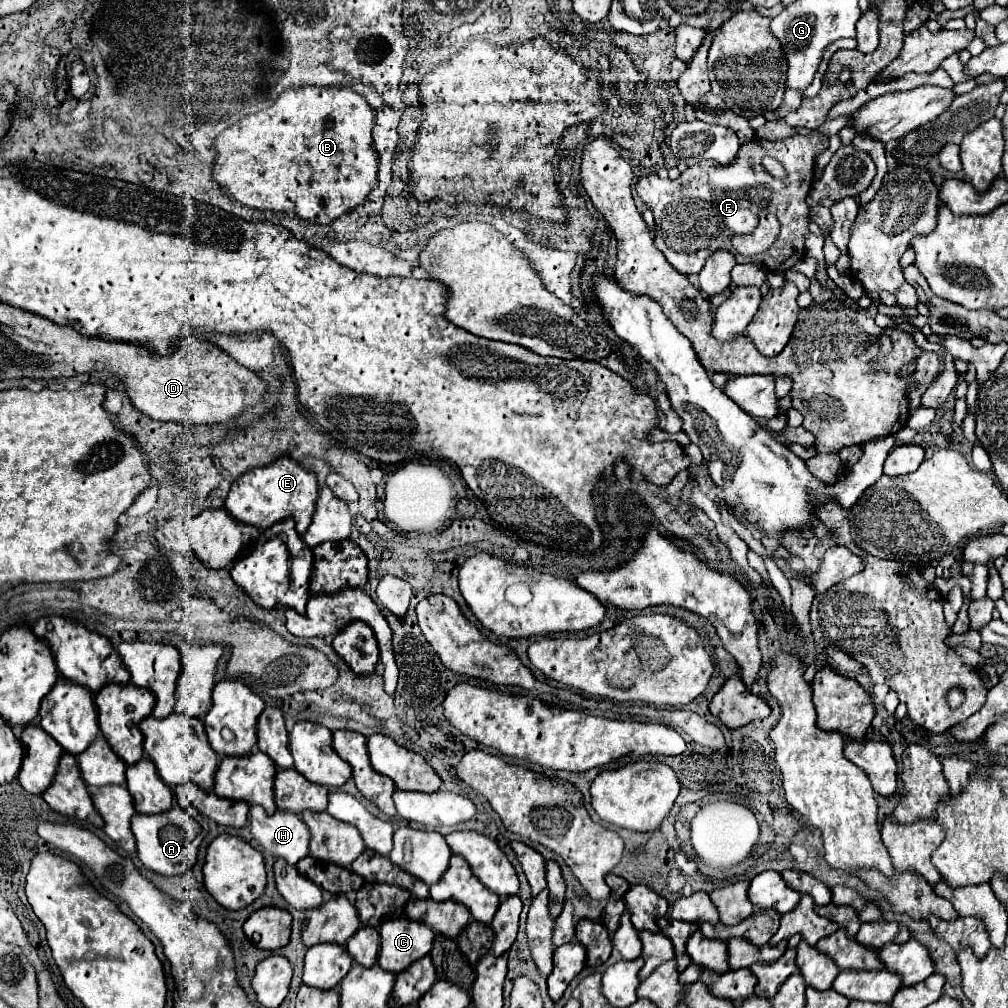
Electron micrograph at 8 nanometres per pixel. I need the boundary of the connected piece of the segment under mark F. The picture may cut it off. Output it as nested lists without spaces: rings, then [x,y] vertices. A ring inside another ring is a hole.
[[[793,135],[783,141],[753,139],[751,143],[741,145],[741,153],[729,165],[719,165],[711,159],[705,159],[705,163],[693,165],[683,171],[675,181],[661,179],[659,175],[641,177],[635,189],[655,215],[655,245],[663,251],[665,259],[683,275],[699,275],[705,259],[715,251],[729,251],[735,255],[737,263],[755,263],[771,271],[783,273],[795,267],[805,255],[805,235],[809,233],[811,209],[807,205],[807,195],[813,183],[813,159],[825,147],[827,139],[817,139],[817,135]],[[765,155],[783,163],[787,171],[783,179],[775,179],[761,165],[761,159]],[[695,205],[701,205],[701,223],[697,223],[697,227],[691,227],[691,223],[687,223],[689,215],[685,209]],[[767,207],[773,207],[773,215],[781,223],[777,247],[783,249],[769,251],[757,257],[739,255],[731,247],[731,237],[751,233],[757,227],[759,213]]]

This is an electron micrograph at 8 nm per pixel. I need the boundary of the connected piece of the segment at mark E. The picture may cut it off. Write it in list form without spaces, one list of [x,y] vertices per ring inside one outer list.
[[[279,459],[277,463],[271,463],[269,467],[263,467],[263,469],[259,467],[239,477],[229,491],[225,509],[235,521],[253,525],[257,529],[269,529],[271,525],[291,517],[295,521],[297,533],[303,535],[305,529],[311,525],[317,495],[319,495],[319,489],[317,489],[317,479],[313,473],[307,473],[293,459]]]

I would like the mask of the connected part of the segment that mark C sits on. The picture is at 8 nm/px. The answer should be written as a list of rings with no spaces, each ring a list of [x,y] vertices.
[[[395,919],[393,923],[385,923],[379,935],[381,949],[377,963],[381,969],[391,973],[401,973],[411,963],[425,957],[431,951],[435,939],[431,927],[409,919]]]

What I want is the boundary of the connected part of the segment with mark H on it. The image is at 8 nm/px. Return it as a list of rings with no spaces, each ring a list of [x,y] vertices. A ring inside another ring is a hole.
[[[257,805],[251,807],[249,811],[249,827],[253,837],[259,841],[259,845],[271,853],[273,857],[285,859],[289,865],[295,865],[303,857],[309,855],[309,827],[305,827],[305,821],[299,815],[287,813],[287,811],[275,811],[273,815],[265,815],[265,811]]]

